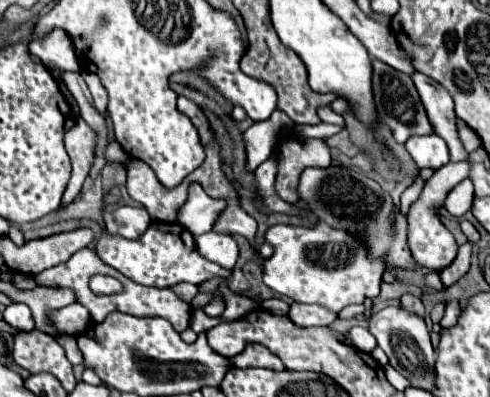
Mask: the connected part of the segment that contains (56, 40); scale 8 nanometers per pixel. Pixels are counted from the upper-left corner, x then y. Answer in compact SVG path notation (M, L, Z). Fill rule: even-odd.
M53 30L45 38L32 40L29 44L29 52L37 56L41 63L52 71L52 75L59 83L63 83L63 71L81 70L73 44L63 30Z

